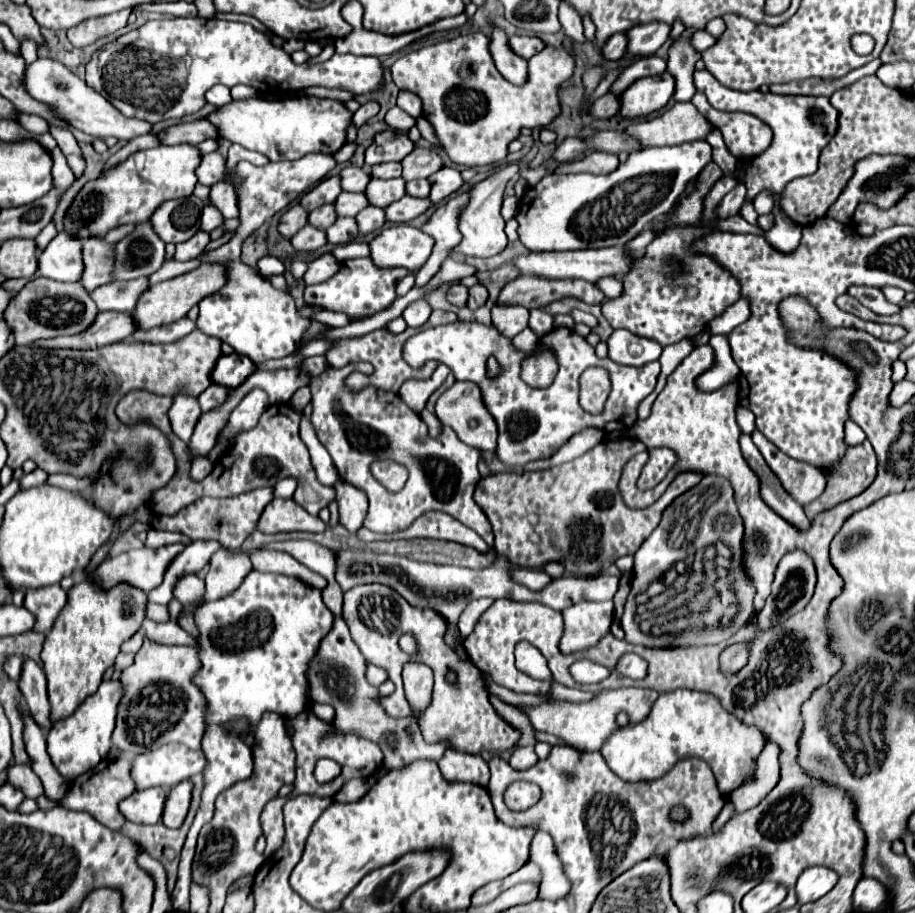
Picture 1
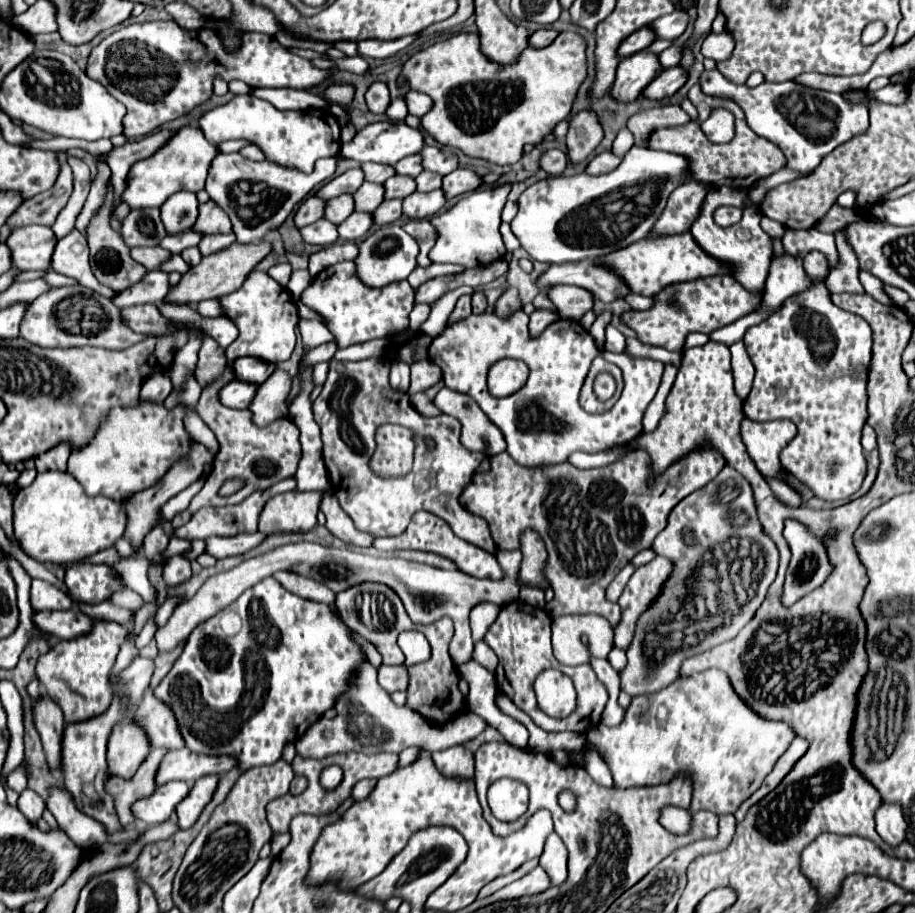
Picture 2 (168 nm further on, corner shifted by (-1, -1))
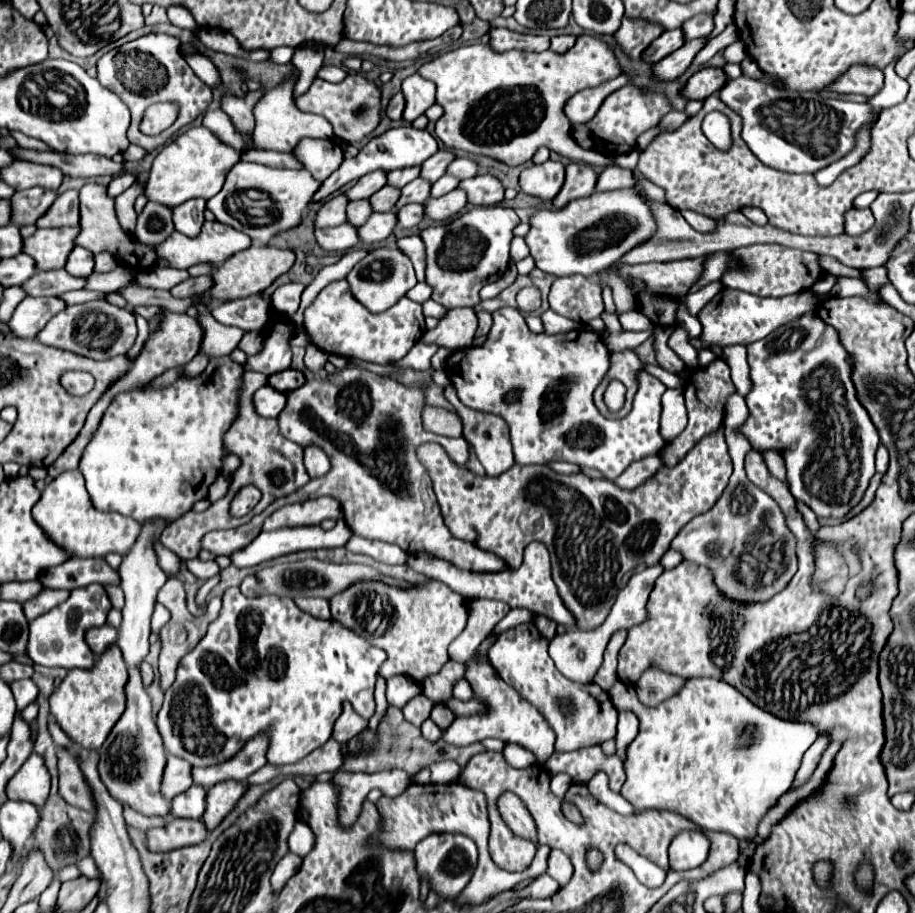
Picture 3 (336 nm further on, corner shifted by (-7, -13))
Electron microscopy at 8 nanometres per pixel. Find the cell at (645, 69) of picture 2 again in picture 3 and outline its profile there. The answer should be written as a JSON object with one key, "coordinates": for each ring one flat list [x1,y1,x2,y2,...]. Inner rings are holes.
{"coordinates":[[699,37,699,39,691,39,687,41,679,51,667,55,667,59,661,59,655,65,655,75,659,79,667,79,673,81,679,75,685,73,685,69,691,65,691,61,695,59,695,55,707,45,707,37]]}

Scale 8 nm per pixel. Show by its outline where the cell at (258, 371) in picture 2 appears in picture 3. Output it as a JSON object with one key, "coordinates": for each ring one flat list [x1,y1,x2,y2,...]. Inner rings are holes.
{"coordinates":[[285,369,285,371,269,377,269,385,275,387,277,391,283,391,283,393,289,393,289,391,301,387,303,383,305,383,305,375,297,369]]}

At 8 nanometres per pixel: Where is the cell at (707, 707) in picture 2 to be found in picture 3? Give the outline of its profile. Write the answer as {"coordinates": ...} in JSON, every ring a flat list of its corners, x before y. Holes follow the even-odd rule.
{"coordinates":[[711,677,687,679,677,695,669,697,653,709,643,707,635,689,619,680,608,694,618,711,635,711,641,721,637,739,627,747,627,781,621,789,621,795,637,811,671,811,707,831,723,831,737,839,753,839,757,835,759,821,791,787,803,753,811,747,811,743,815,743,819,735,819,731,811,723,779,719,753,705,729,683]]}

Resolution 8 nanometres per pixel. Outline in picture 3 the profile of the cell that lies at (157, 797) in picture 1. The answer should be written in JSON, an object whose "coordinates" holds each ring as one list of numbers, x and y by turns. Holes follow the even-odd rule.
{"coordinates":[[193,785,173,799,173,817,189,817,201,819,205,813,205,797,207,791,201,785]]}

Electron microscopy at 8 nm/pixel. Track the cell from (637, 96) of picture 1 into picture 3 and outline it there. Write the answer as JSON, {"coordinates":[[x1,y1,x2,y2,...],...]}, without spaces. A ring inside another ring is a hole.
{"coordinates":[[703,67,697,71,689,81,687,87,683,89,683,95,687,99,707,99,709,95,717,93,725,83,729,81,727,73,719,67]]}

